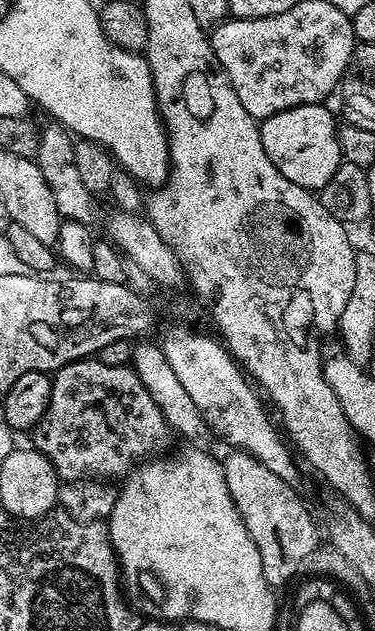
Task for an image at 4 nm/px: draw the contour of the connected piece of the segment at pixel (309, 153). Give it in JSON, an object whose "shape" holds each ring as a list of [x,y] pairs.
{"shape":[[[324,103],[302,105],[274,113],[259,124],[262,149],[266,149],[266,157],[274,161],[274,169],[278,169],[286,181],[294,181],[294,185],[313,193],[319,192],[326,181],[334,177],[342,162],[338,145],[338,122],[326,108]]]}

